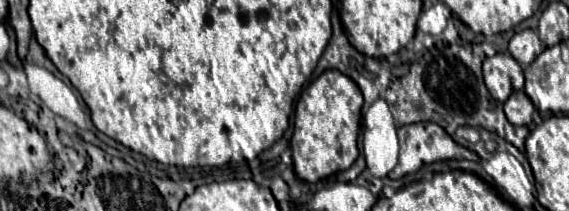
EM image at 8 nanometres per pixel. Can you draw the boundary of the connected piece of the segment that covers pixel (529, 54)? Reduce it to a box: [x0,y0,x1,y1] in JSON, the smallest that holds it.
[509,29,545,67]

